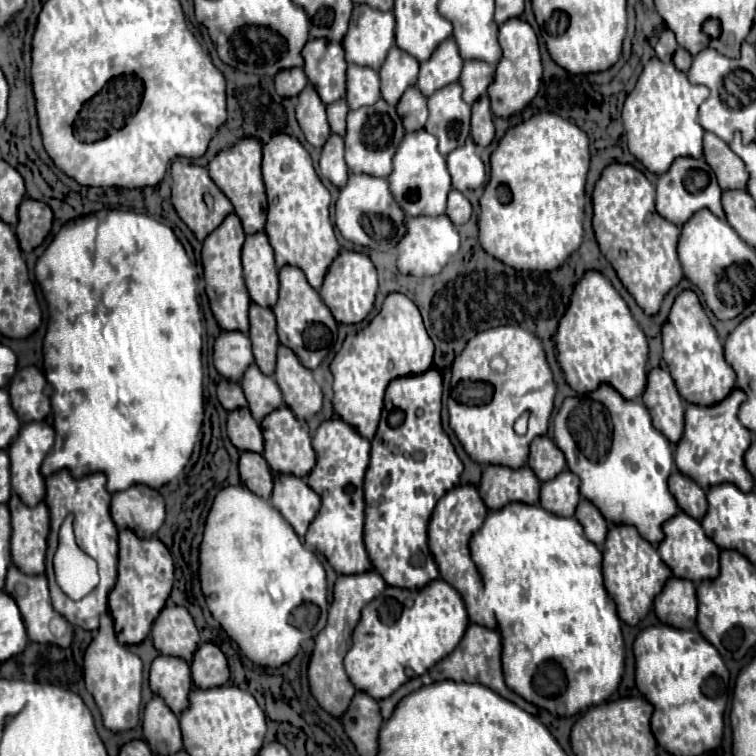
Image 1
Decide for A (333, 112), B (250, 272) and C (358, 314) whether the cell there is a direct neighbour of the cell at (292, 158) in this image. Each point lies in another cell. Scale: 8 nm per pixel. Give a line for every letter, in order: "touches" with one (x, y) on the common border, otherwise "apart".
A: apart
B: touches (272, 248)
C: touches (328, 267)

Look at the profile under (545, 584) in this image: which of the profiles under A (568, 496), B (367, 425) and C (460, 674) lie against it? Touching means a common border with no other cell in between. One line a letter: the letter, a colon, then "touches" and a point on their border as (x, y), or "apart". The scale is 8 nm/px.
A: touches (553, 512)
B: apart
C: touches (502, 671)

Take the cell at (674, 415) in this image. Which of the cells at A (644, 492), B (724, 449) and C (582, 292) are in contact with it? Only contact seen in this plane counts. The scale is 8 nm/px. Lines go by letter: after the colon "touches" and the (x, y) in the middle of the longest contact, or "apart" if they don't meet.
A: touches (653, 424)
B: touches (683, 425)
C: touches (646, 382)

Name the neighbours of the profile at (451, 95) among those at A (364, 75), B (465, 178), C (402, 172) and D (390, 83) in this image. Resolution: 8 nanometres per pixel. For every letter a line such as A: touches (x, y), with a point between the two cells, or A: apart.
A: apart
B: touches (458, 146)
C: touches (437, 141)
D: apart

